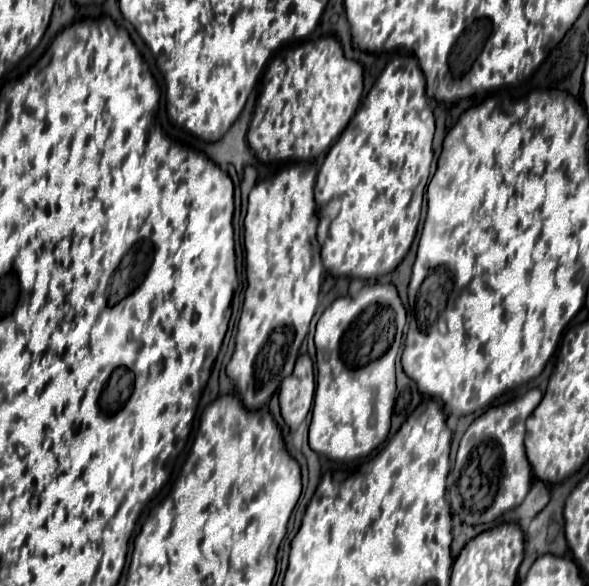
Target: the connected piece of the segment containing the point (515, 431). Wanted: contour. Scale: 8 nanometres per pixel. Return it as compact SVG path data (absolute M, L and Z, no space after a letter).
M533 388L525 396L497 408L489 408L479 416L463 434L457 462L451 472L447 492L453 510L459 514L463 524L477 526L497 520L503 512L517 508L529 488L531 488L531 466L525 458L523 438L525 438L525 420L539 406L543 394Z

